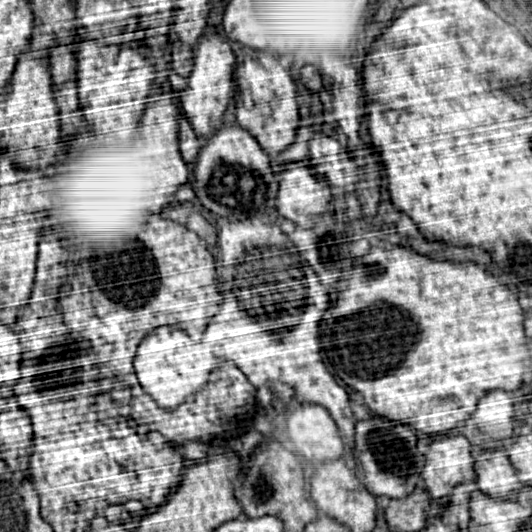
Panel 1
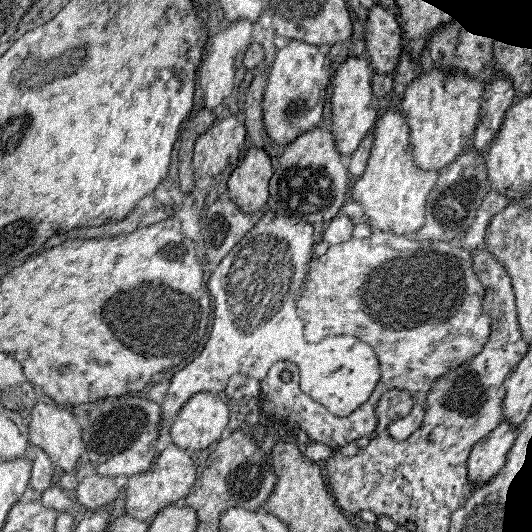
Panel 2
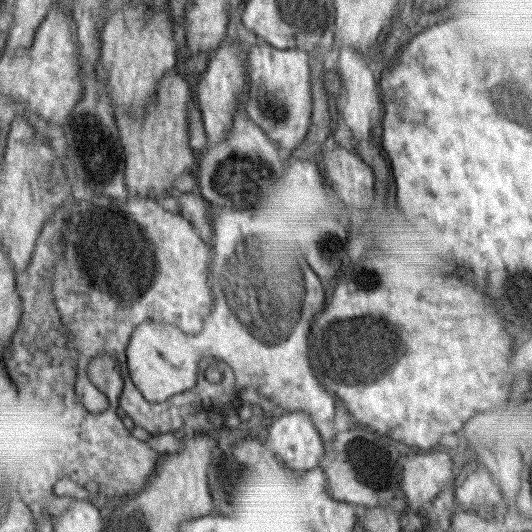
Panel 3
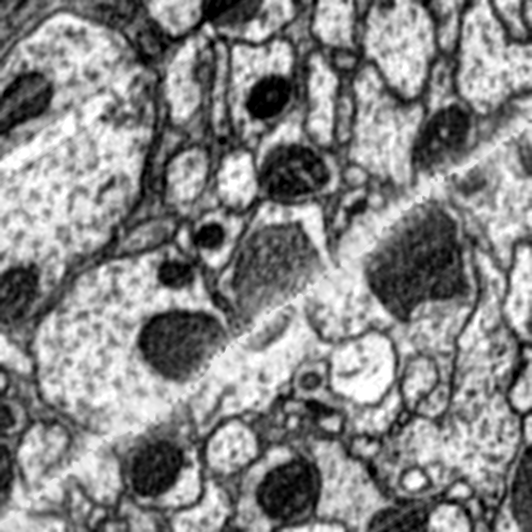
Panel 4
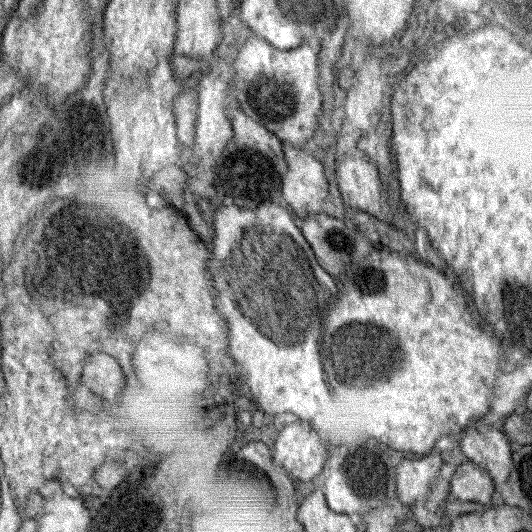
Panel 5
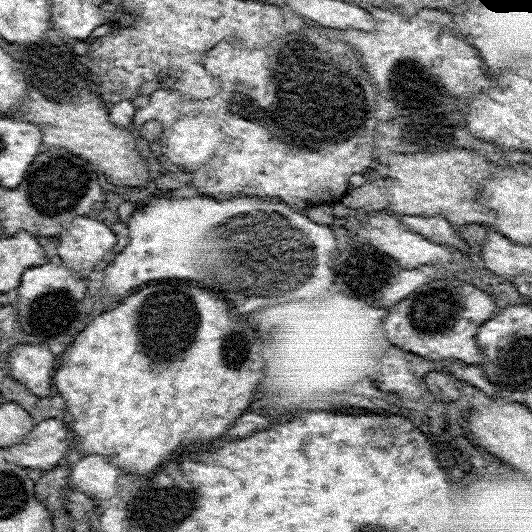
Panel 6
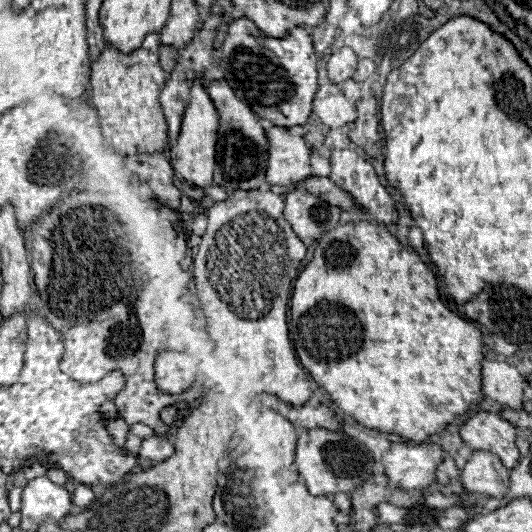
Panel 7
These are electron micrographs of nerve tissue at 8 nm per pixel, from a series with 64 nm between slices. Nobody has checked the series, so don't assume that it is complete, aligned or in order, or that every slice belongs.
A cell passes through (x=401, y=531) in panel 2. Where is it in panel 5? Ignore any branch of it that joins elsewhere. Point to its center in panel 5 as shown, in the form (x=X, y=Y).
(x=34, y=506)

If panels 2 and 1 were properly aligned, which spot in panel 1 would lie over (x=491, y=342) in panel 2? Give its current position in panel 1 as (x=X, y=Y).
(x=53, y=312)

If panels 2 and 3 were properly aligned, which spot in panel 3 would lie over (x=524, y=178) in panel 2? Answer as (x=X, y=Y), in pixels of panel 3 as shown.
(x=35, y=112)

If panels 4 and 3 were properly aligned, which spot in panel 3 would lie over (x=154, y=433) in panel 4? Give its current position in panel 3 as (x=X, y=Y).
(x=368, y=431)

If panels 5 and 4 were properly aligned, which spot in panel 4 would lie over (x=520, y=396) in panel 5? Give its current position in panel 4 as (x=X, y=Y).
(x=14, y=381)

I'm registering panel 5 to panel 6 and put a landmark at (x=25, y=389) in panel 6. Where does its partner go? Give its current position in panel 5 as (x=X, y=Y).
(x=437, y=476)

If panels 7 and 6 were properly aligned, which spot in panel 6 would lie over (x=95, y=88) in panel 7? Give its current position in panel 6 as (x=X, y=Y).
(x=466, y=151)

